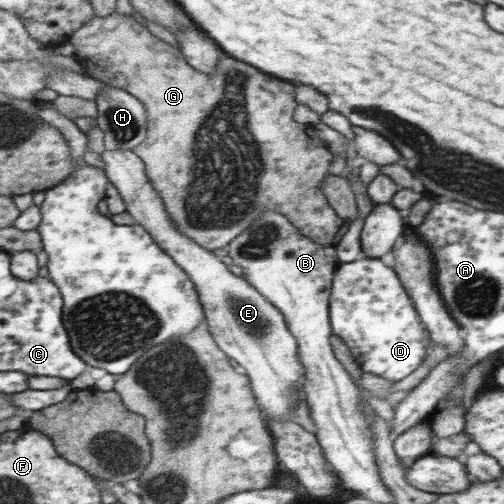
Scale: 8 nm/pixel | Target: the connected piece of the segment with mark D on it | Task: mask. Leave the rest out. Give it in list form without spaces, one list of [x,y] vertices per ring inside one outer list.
[[[362,258],[340,264],[330,288],[330,324],[363,373],[374,373],[397,382],[413,372],[432,345],[421,321],[397,276],[383,262]]]

